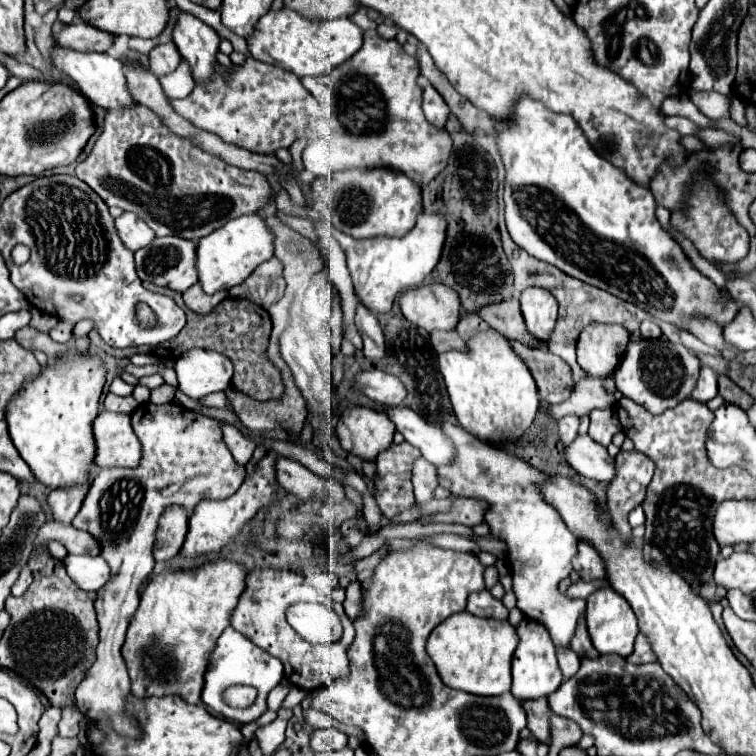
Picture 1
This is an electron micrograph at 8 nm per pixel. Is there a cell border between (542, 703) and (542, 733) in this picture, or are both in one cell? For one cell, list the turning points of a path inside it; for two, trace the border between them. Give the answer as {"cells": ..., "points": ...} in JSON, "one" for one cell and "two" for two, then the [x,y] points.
{"cells":"one","points":[[544,718]]}

